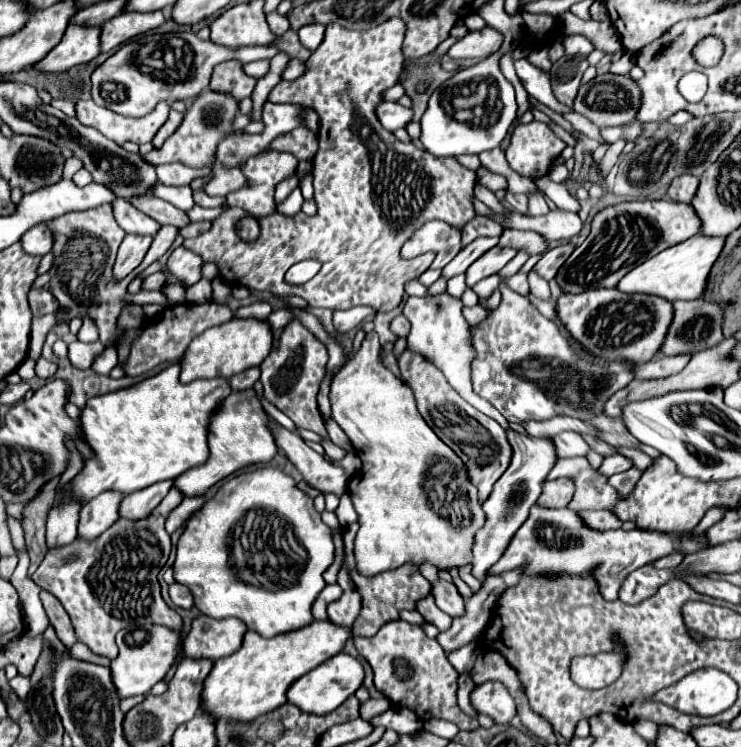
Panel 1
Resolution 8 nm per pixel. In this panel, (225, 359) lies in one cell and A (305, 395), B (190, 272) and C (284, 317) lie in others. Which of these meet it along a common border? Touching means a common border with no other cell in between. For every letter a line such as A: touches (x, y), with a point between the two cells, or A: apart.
A: touches (266, 356)
B: apart
C: touches (270, 324)

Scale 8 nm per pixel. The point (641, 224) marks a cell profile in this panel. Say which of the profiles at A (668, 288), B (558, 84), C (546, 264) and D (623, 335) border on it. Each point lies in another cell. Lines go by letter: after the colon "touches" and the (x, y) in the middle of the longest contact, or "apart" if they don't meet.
A: touches (655, 255)
B: apart
C: touches (563, 263)
D: touches (589, 289)

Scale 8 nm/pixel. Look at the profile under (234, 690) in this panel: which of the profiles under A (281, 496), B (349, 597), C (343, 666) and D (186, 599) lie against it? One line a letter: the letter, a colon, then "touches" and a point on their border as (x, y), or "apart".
A: touches (280, 633)
B: touches (339, 623)
C: touches (310, 672)
D: apart

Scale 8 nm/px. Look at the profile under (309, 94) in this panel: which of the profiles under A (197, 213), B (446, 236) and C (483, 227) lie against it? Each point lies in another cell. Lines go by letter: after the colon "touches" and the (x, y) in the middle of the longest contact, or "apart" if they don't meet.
A: touches (218, 216)
B: touches (430, 250)
C: touches (466, 222)

